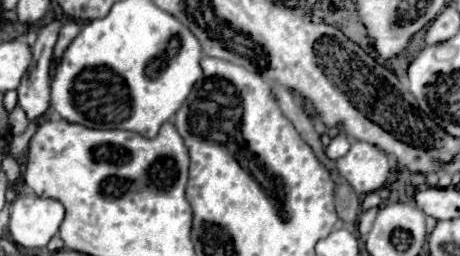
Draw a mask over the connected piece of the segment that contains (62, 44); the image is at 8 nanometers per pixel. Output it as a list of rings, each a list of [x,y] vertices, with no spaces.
[[[68,21],[62,25],[56,47],[54,47],[54,61],[60,61],[60,55],[68,49],[68,43],[72,43],[72,39],[78,35],[78,31],[80,31],[80,25],[76,21]]]

